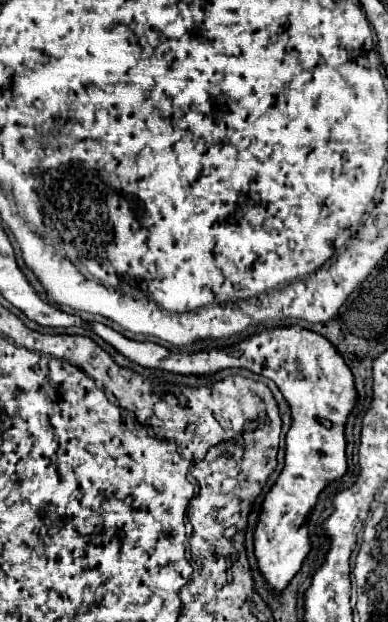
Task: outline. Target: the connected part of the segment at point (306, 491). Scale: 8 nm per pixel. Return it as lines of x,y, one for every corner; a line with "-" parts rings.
93,322
91,330
109,342
125,358
145,366
163,368
177,374
215,374
223,368
247,368
273,380
291,408
291,428
287,432
285,468
261,504
255,538
257,566
275,596
281,596
291,578
299,572
311,550
307,516
315,508
319,492
347,472
345,460
345,420
357,402
353,374
343,362
337,348
317,332
301,326
285,326
261,330
247,340
223,350
203,352
171,352
153,342
137,342
125,338
113,328

